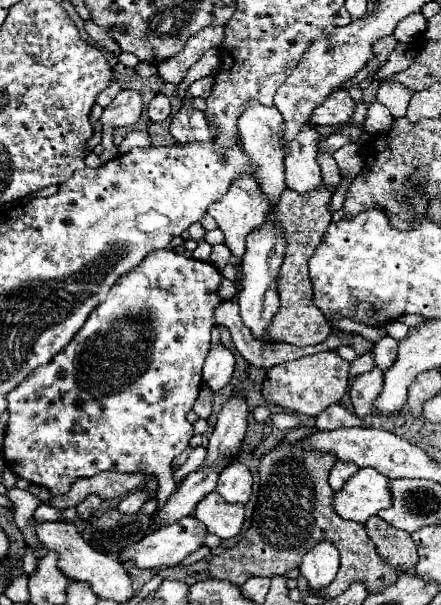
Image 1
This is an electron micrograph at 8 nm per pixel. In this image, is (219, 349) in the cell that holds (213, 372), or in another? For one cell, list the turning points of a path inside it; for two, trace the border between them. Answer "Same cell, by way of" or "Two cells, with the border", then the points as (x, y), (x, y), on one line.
Same cell, by way of (212, 371)

